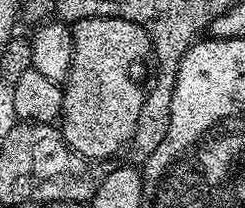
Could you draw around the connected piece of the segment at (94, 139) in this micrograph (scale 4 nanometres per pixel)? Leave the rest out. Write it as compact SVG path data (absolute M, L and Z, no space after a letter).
M84 18L72 23L73 55L70 70L63 81L63 108L59 119L59 129L65 143L76 154L82 154L86 160L109 158L112 154L120 155L128 146L139 121L139 108L143 108L147 94L133 79L133 65L140 58L150 57L151 43L149 34L139 24L122 18Z

